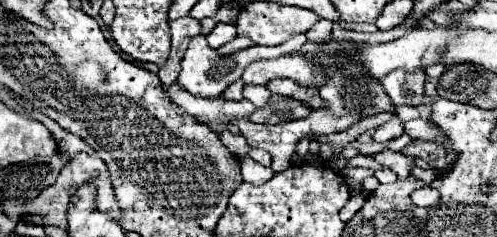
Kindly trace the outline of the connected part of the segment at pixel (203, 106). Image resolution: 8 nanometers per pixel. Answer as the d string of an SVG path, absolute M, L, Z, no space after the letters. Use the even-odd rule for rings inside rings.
M178 83L168 87L168 95L180 109L184 109L188 115L198 119L200 123L206 123L208 127L212 127L212 131L216 131L216 133L222 133L230 125L224 119L248 117L256 109L250 101L228 101L224 97L212 97L212 99L198 97L198 95L192 95L186 89L182 89ZM218 119L222 119L224 123L220 123Z

